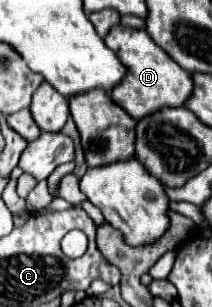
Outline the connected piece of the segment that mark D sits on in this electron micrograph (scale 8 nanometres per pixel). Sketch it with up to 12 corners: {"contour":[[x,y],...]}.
{"contour":[[144,29],[104,43],[126,67],[110,95],[132,119],[192,93],[190,73]]}

